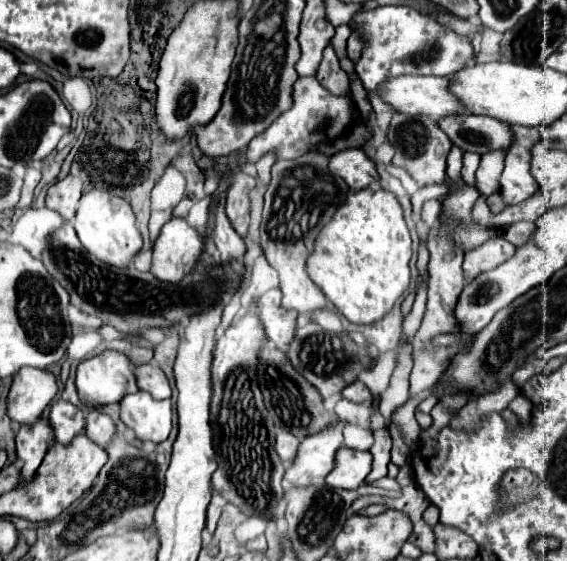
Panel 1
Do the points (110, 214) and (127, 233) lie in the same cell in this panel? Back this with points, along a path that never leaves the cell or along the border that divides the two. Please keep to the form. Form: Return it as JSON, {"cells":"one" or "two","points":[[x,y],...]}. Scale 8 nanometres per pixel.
{"cells":"one","points":[[118,226]]}

